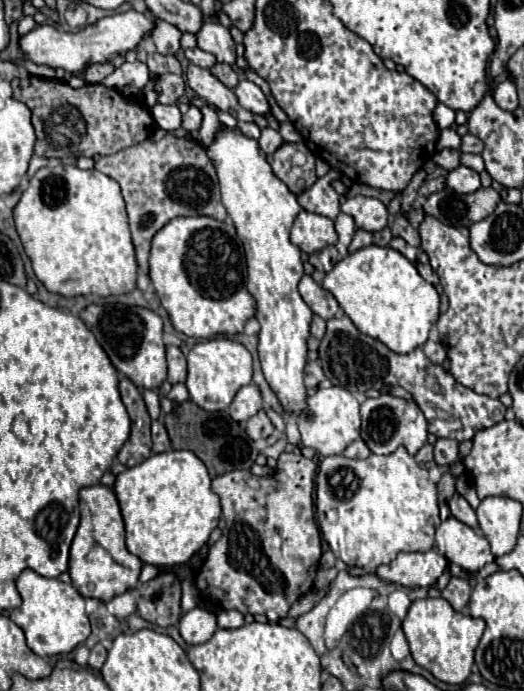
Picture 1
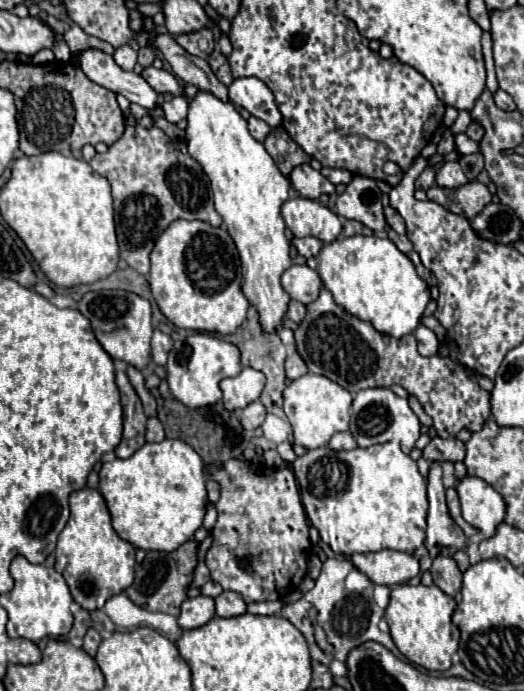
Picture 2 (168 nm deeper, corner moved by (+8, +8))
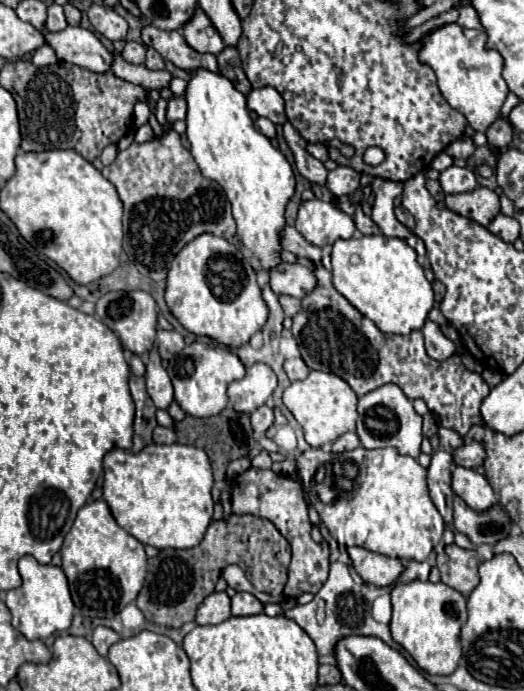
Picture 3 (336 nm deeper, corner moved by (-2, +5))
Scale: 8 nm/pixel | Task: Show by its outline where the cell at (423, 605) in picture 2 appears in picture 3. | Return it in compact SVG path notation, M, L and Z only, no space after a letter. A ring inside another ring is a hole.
M412 580L408 584L396 582L390 592L392 598L392 620L390 632L394 642L398 642L414 662L428 674L452 674L460 662L460 628L466 622L466 598L446 586L444 582L420 582Z

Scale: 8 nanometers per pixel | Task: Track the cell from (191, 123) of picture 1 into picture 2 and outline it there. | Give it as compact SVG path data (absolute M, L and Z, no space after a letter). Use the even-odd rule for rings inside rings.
M174 97L172 101L164 103L162 109L164 109L164 117L166 117L170 123L178 123L178 121L186 119L186 115L188 115L188 99L184 99L184 97Z

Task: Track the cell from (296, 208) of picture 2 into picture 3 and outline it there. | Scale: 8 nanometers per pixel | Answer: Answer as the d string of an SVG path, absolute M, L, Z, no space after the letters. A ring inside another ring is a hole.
M318 198L300 206L296 218L296 230L314 246L330 246L338 238L352 238L356 232L352 216L342 212L334 202L322 202Z

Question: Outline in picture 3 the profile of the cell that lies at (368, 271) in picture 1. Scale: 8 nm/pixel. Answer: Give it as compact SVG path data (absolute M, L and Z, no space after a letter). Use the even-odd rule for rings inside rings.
M360 236L336 240L332 248L334 288L386 334L410 334L420 330L434 304L434 292L416 260L416 250L400 238Z

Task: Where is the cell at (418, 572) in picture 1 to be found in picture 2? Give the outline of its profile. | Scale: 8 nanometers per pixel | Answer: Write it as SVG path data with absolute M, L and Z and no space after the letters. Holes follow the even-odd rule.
M382 549L376 553L354 553L352 563L376 585L396 587L420 573L420 563L414 553Z

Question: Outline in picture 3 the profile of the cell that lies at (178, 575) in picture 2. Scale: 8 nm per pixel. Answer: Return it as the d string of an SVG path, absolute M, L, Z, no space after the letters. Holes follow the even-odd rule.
M230 514L228 520L212 520L198 546L188 550L166 548L160 550L158 556L148 558L148 576L136 598L136 606L142 610L148 622L180 628L182 624L196 618L200 602L214 592L220 572L228 566L228 560L246 572L246 578L254 584L256 590L280 596L290 564L290 544L266 518Z

